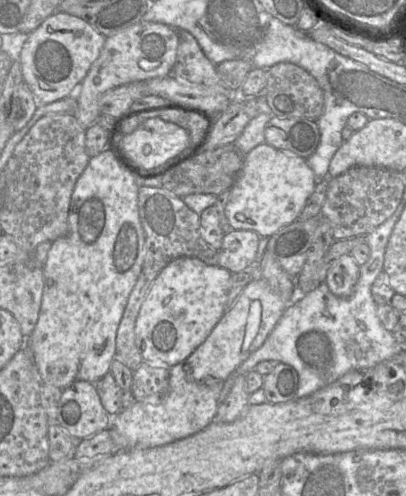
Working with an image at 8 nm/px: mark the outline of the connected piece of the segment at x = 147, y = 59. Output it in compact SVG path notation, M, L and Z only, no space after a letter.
M140 21L119 33L107 37L99 57L92 63L87 75L75 91L77 109L75 118L87 130L101 114L99 98L106 91L135 82L147 82L172 74L176 63L179 36L176 29L155 22Z

